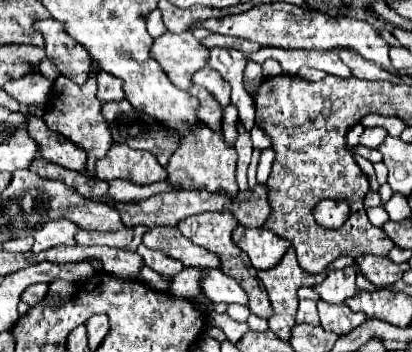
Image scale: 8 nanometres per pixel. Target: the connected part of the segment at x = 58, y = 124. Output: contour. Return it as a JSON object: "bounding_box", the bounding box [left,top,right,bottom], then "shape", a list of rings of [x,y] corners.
{"bounding_box":[42,66,112,176],"shape":[[[96,66],[88,78],[88,82],[84,86],[74,84],[72,80],[58,76],[54,80],[50,98],[44,106],[44,116],[42,120],[46,122],[46,126],[54,132],[60,132],[64,138],[68,138],[70,142],[74,142],[76,146],[84,148],[88,152],[88,170],[86,176],[94,176],[94,164],[96,160],[104,158],[104,154],[108,152],[108,148],[112,146],[112,134],[110,134],[110,126],[108,122],[102,118],[102,102],[98,102],[96,98]]]}

